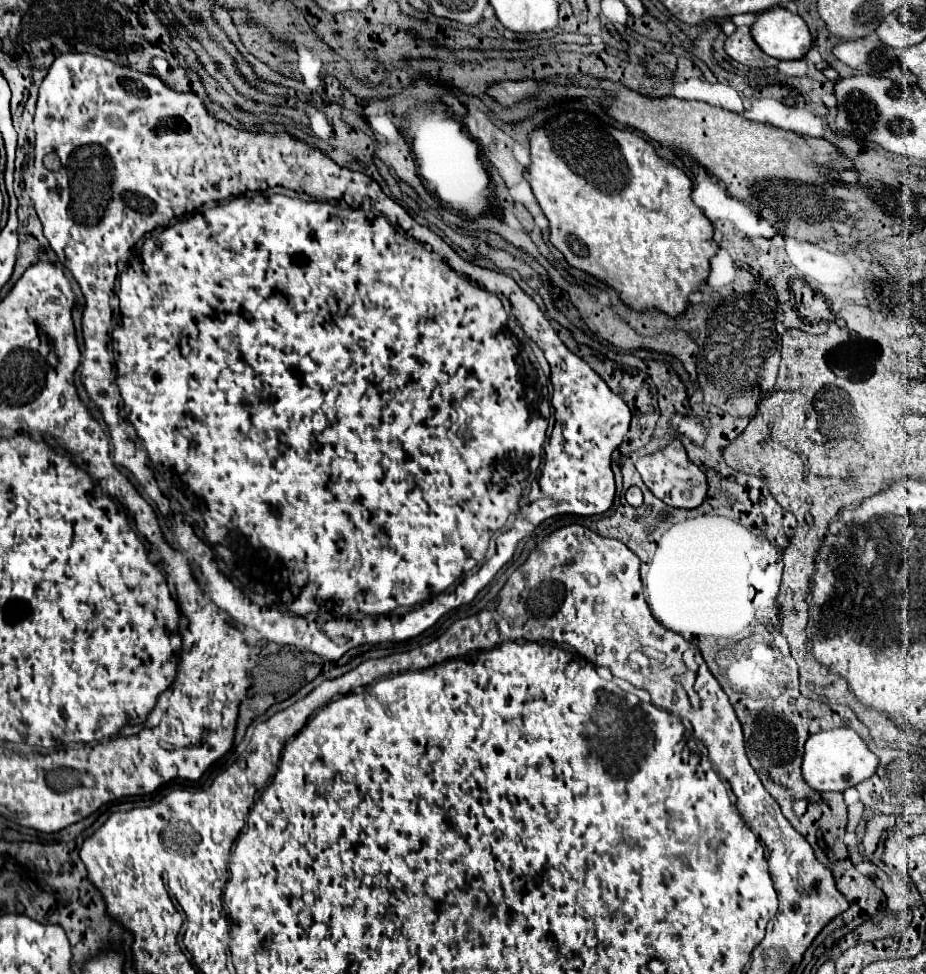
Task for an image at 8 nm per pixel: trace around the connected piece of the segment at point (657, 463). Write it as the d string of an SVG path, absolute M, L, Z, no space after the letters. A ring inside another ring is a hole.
M675 439L673 443L669 443L667 447L655 451L651 455L639 457L635 461L635 467L637 467L643 483L649 487L649 491L671 507L695 509L707 499L707 477L695 463L689 461L687 451L679 439Z

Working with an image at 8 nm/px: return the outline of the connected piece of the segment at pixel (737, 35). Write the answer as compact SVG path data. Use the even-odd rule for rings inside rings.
M737 27L735 33L731 37L727 37L725 41L725 51L731 59L735 59L737 63L743 63L747 67L757 67L757 69L767 69L767 67L777 67L779 61L771 59L769 55L765 55L759 45L753 41L749 27Z

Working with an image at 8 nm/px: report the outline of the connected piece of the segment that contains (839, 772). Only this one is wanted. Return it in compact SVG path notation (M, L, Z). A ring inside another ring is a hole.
M831 729L811 735L805 743L803 777L815 791L845 791L875 775L879 759L853 729Z

